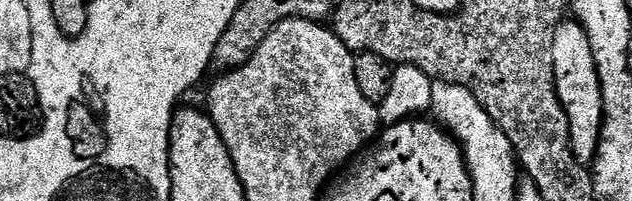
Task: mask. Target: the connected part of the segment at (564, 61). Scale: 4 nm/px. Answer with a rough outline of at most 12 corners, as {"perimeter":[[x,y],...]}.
{"perimeter":[[578,22],[556,38],[557,91],[572,149],[595,156],[604,85]]}

